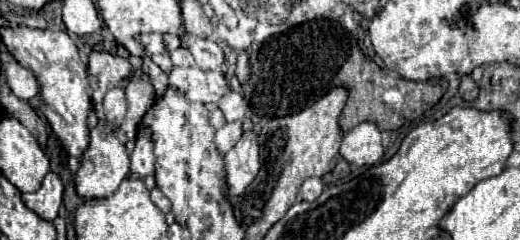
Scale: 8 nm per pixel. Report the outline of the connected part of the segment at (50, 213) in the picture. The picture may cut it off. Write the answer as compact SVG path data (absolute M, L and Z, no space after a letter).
M46 173L42 185L34 193L24 193L22 201L28 209L32 209L38 217L46 221L54 221L58 217L58 209L62 205L62 181L56 173Z

